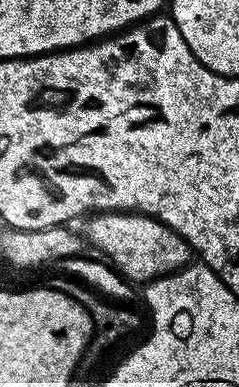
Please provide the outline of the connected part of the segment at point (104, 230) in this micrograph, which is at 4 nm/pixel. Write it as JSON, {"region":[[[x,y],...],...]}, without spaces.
{"region":[[[102,211],[91,216],[86,239],[101,251],[99,254],[110,261],[125,279],[140,285],[175,273],[187,266],[194,252],[183,237],[174,233],[157,219],[148,215],[138,215],[130,211]]]}

